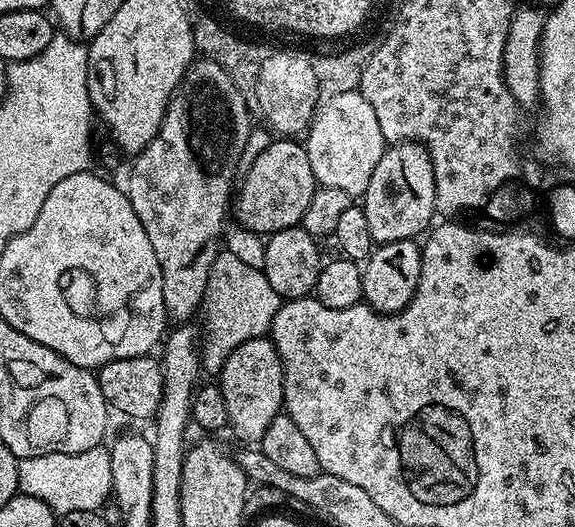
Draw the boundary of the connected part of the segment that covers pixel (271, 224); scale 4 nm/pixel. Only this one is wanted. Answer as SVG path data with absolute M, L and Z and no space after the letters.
M283 136L271 141L265 152L261 152L261 156L257 156L257 160L253 160L253 164L246 167L237 186L233 214L234 217L235 214L239 217L239 222L245 229L252 230L255 234L263 234L262 236L270 236L302 223L305 208L309 208L309 200L313 200L315 189L317 183L313 168L309 168L306 145L302 141Z

